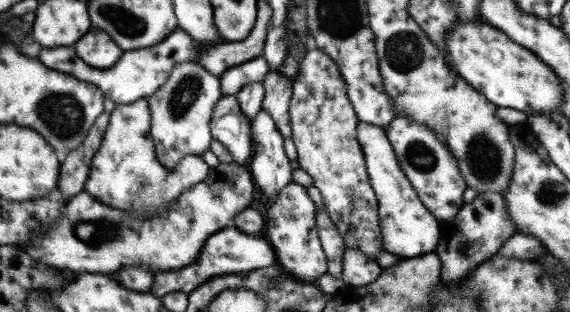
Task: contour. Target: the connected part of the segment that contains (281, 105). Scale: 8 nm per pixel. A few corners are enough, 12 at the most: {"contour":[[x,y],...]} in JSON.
{"contour":[[276,70],[260,82],[261,109],[280,135],[290,138],[288,108],[292,82]]}

